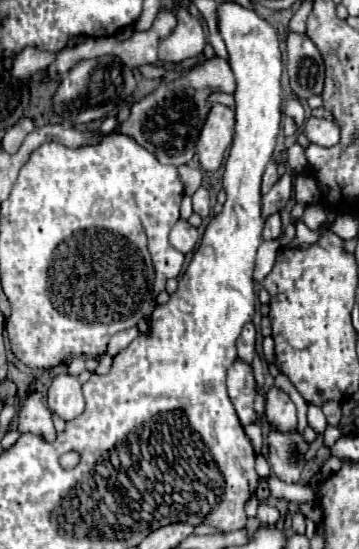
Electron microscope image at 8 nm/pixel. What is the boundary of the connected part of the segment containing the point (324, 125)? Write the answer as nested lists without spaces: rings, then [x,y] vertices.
[[[310,118],[304,132],[308,140],[318,146],[334,146],[340,140],[340,128],[326,118]]]

